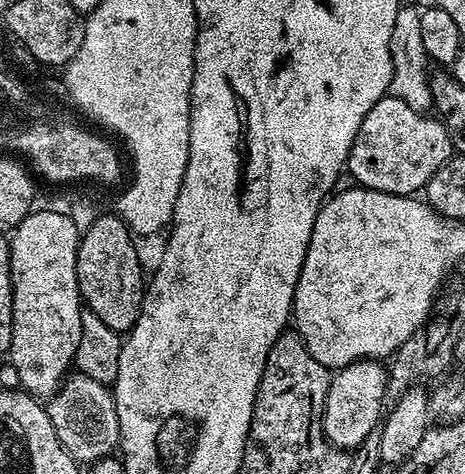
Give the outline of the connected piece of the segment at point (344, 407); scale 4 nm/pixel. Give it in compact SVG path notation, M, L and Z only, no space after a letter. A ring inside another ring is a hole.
M376 359L351 361L349 365L343 365L341 369L335 370L331 374L326 391L326 403L324 404L324 434L332 445L337 445L340 449L355 451L360 448L360 444L371 433L377 432L378 426L386 413L384 396L386 395L387 382L388 370Z

